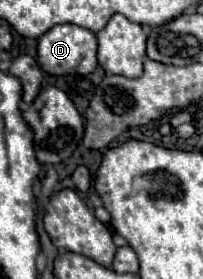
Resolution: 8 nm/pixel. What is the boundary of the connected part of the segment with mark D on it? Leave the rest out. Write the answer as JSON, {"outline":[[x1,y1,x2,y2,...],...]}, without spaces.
{"outline":[[54,25,38,39,38,63,50,75,88,75,98,67,96,35,78,25]]}

